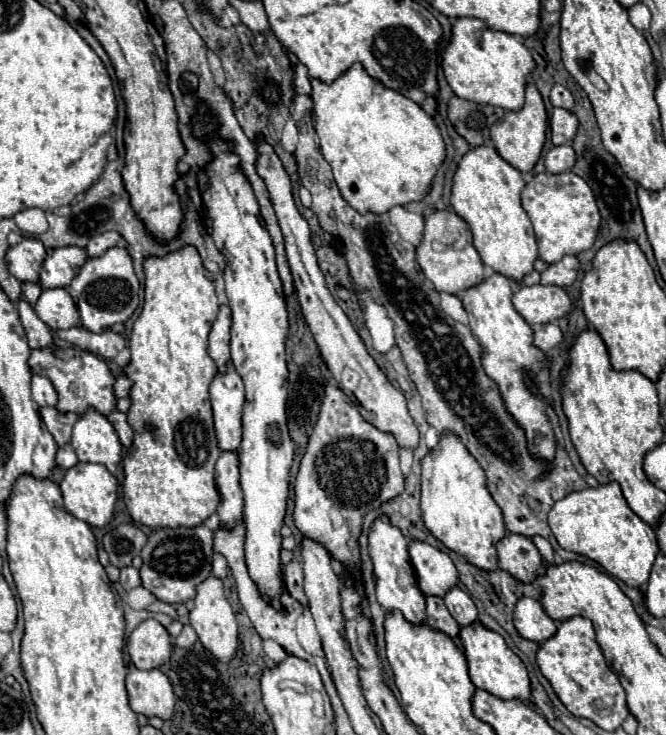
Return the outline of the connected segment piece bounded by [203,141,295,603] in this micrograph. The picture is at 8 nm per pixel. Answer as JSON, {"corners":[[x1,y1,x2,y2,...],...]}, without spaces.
{"corners":[[211,141,211,149,215,153,215,159,207,165,205,173,209,175,207,191,203,193,203,201,207,207,207,215,211,219,213,227,213,241,215,247,225,255,227,267,225,267,225,289,229,307,233,311,233,325,231,325,231,361,241,375,245,383,245,411,243,411,243,443,239,447,239,469,241,469,241,489,245,495,245,561,249,575,253,583,257,585,259,593,265,595,271,603,279,603,285,583,283,583,283,565,281,565,281,527,283,517,287,511,287,495,289,495,289,475,291,475,291,463,293,463,293,451,295,443,289,435,287,427,287,387,285,377,287,361,285,361,285,337,287,337,287,311,285,311,285,299,283,299,283,287,281,279,277,275,275,265,275,251,271,237,263,225,263,219,259,215,259,205,253,195,253,189,247,181,247,177,241,173,239,157,231,151,231,143,223,141]]}

